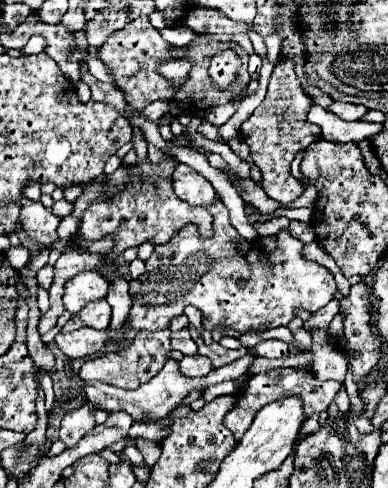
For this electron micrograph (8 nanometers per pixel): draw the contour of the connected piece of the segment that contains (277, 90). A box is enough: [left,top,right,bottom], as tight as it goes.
[241,59,319,203]

